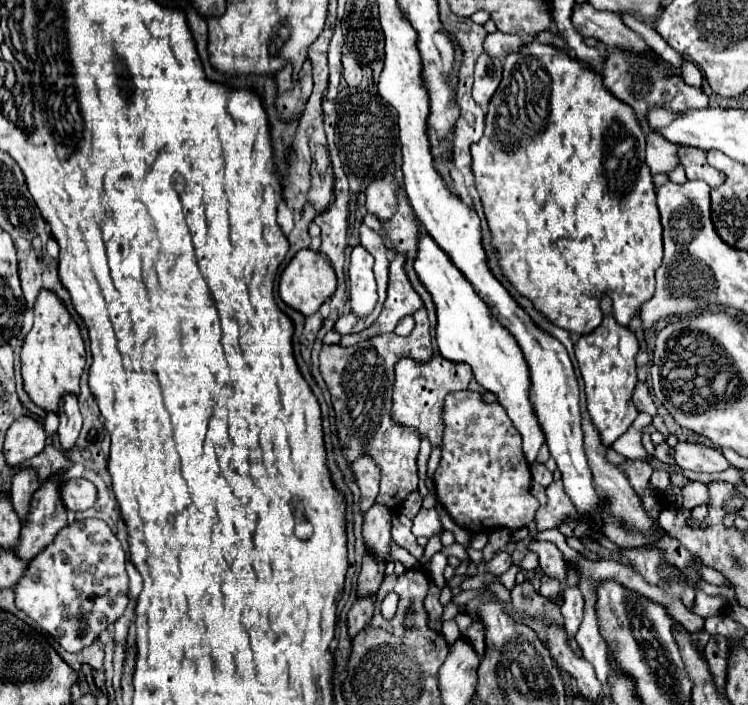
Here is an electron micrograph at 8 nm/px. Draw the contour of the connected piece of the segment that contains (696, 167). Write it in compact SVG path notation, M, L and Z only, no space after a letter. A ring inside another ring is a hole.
M685 146L685 148L677 150L677 158L679 158L681 166L685 168L689 180L703 180L711 188L717 188L719 182L725 180L725 174L721 174L717 168L707 164L705 152L701 152L701 150L693 150L693 148Z

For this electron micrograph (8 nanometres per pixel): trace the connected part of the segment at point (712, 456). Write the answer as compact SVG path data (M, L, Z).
M679 442L675 446L675 462L683 470L707 472L707 474L723 472L731 466L717 448L709 448L703 444L691 444L691 442Z

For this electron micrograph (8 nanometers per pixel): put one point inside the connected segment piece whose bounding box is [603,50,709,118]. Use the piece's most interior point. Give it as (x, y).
(635, 81)

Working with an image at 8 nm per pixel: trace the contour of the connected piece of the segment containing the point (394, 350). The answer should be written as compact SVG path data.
M421 308L413 314L415 318L415 328L409 336L397 336L397 334L381 334L377 338L369 338L365 342L359 342L357 346L349 346L349 348L341 348L341 346L323 346L321 354L319 354L319 370L321 376L327 384L327 390L331 394L331 402L335 408L335 416L337 416L337 438L339 438L339 446L345 452L345 460L351 464L355 462L359 456L369 456L373 458L373 462L379 466L381 470L381 490L375 498L375 504L387 506L389 510L399 510L399 506L403 504L403 500L411 494L417 492L419 486L419 476L417 476L417 454L419 454L419 438L413 438L413 434L409 434L409 430L401 430L401 426L397 426L391 418L389 418L389 410L391 410L391 390L393 390L394 368L400 358L411 357L417 362L428 361L433 355L431 343L430 323L427 318L427 310Z

